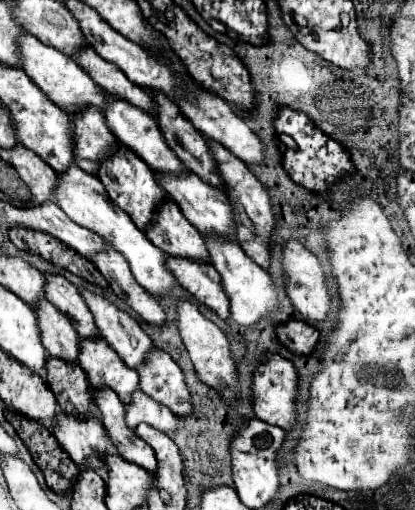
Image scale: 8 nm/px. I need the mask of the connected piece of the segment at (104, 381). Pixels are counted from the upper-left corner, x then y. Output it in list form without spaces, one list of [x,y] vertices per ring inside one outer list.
[[[88,337],[78,341],[78,365],[84,369],[92,387],[106,385],[122,399],[130,403],[132,391],[138,389],[138,373],[118,357],[118,353],[100,337]]]

